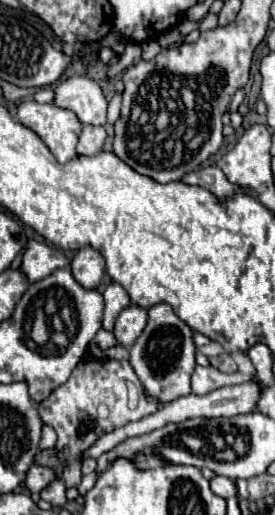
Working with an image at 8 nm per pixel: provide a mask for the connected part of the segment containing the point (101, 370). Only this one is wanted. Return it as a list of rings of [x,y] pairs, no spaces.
[[[85,359],[81,361],[67,383],[57,387],[41,405],[39,415],[43,423],[55,429],[57,433],[57,449],[61,461],[61,475],[65,487],[77,487],[81,483],[81,453],[87,451],[99,435],[109,433],[117,427],[123,427],[129,421],[139,421],[145,415],[155,413],[161,403],[155,403],[143,391],[139,377],[131,371],[129,361],[115,361],[115,359]]]

